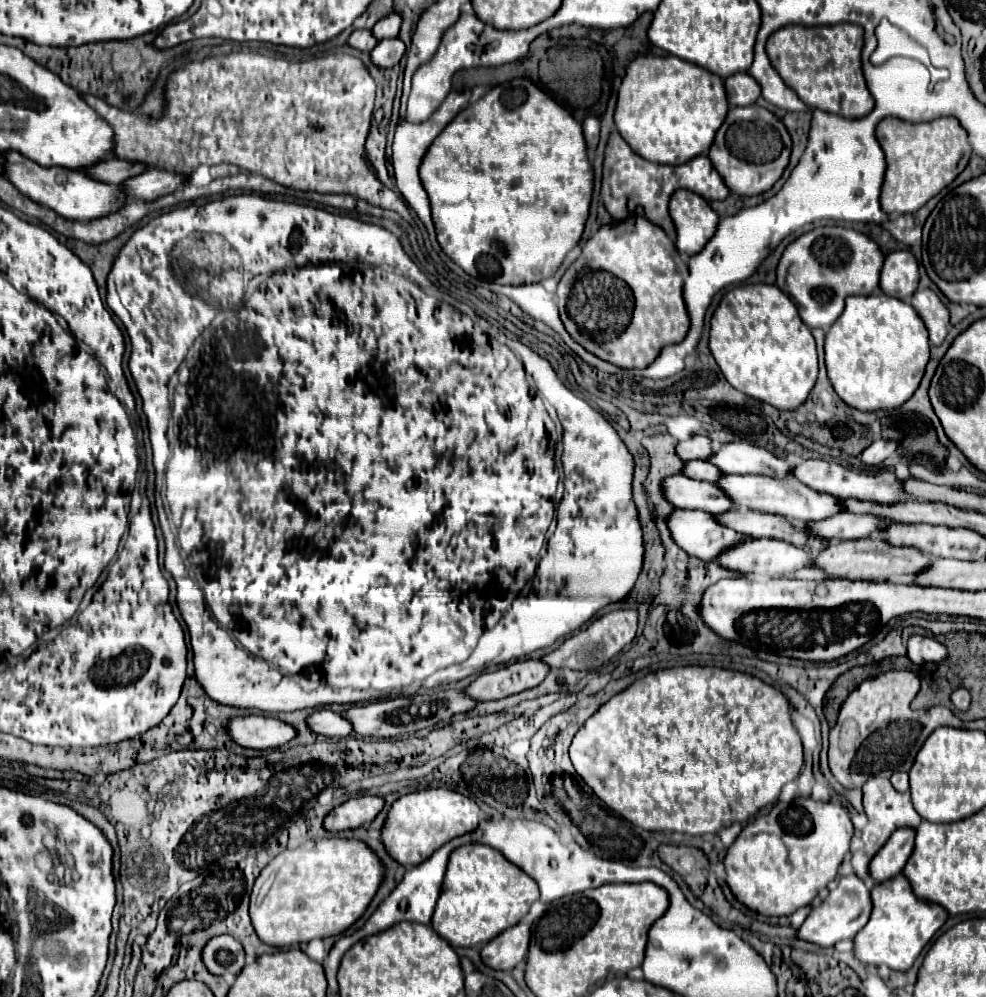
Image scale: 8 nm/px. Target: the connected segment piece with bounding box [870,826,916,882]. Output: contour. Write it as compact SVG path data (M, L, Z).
M910 826L898 828L896 834L890 836L890 840L880 848L876 858L872 860L872 866L870 866L872 878L876 882L884 882L900 874L914 850L914 840L916 840L914 828Z

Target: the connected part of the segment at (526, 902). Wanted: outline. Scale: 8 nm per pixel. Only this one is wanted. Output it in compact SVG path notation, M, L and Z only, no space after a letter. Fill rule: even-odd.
M466 844L450 854L442 892L432 916L432 928L454 948L488 944L506 928L518 924L538 900L538 884L504 854L486 844Z

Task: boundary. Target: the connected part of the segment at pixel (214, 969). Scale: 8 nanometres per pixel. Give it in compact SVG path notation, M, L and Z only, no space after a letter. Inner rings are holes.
M218 936L204 946L204 964L212 974L238 974L244 968L244 948L232 936Z

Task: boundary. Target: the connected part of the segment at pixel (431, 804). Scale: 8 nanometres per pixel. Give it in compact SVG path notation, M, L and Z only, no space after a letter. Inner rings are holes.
M430 788L400 796L392 804L382 828L382 842L388 854L396 858L400 864L416 866L428 860L446 842L476 830L478 824L480 824L480 806L472 798L452 792L448 788Z

